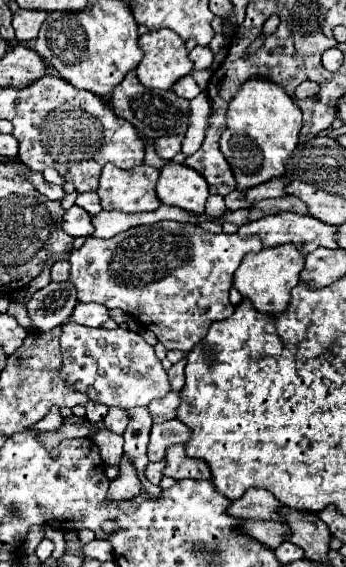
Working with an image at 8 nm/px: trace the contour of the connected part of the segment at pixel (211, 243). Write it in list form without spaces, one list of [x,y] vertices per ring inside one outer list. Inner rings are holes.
[[[159,221],[155,225],[133,227],[111,239],[87,237],[83,247],[75,249],[69,255],[71,263],[69,281],[75,285],[77,299],[81,303],[95,301],[109,309],[119,307],[125,313],[133,315],[143,327],[151,329],[167,349],[179,349],[183,353],[189,353],[195,347],[195,343],[199,343],[205,337],[207,327],[213,321],[231,317],[235,309],[229,301],[233,273],[237,271],[239,263],[247,253],[251,251],[257,253],[261,249],[263,247],[257,237],[243,239],[239,235],[227,235],[227,233],[213,235],[203,231],[199,225]]]

